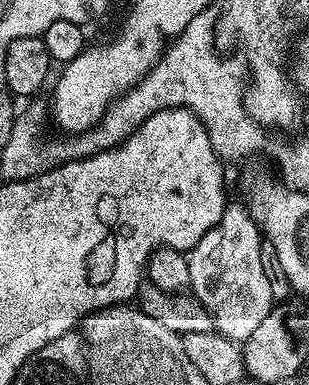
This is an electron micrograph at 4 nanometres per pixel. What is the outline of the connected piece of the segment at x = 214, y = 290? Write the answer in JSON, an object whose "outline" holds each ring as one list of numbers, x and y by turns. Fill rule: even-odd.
{"outline":[[231,202,220,217,220,221,188,253,188,272,190,272,189,290,194,297,214,316,217,330,229,339,244,341,256,333,260,321,268,317,270,308,275,306,272,295,272,286,268,283,267,274,264,273,264,264,260,261,261,243,264,236,254,223,249,210,241,202]]}

